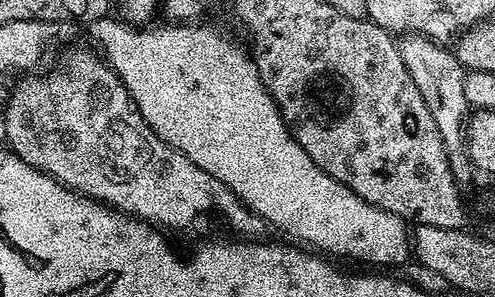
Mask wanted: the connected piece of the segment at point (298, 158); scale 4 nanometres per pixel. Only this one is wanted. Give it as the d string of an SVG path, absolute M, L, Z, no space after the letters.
M105 17L91 24L90 27L93 37L96 38L97 45L95 44L95 46L102 52L103 58L111 67L113 73L126 85L126 89L131 93L133 101L136 102L138 113L142 113L142 117L151 131L156 132L166 145L175 147L183 155L190 157L190 161L194 161L194 165L206 169L206 173L210 173L218 181L222 181L222 185L229 187L255 215L259 215L264 220L265 224L272 226L273 223L278 230L285 231L289 235L289 237L287 236L289 240L299 241L301 244L307 245L309 248L315 249L328 257L341 255L344 259L361 259L364 263L377 263L380 266L377 268L380 269L392 269L388 267L394 266L395 263L404 263L407 259L410 259L409 224L396 215L383 211L380 207L370 205L365 199L358 197L358 193L354 193L346 184L340 183L337 179L331 179L312 160L310 153L306 153L306 149L302 149L302 145L298 145L298 141L284 124L284 118L280 116L280 110L276 108L276 102L273 101L268 90L262 85L262 77L254 65L251 54L243 46L240 48L230 36L223 35L216 27L196 27L200 25L168 26L172 27L153 26L151 29L141 29L136 25L125 25L116 17Z

